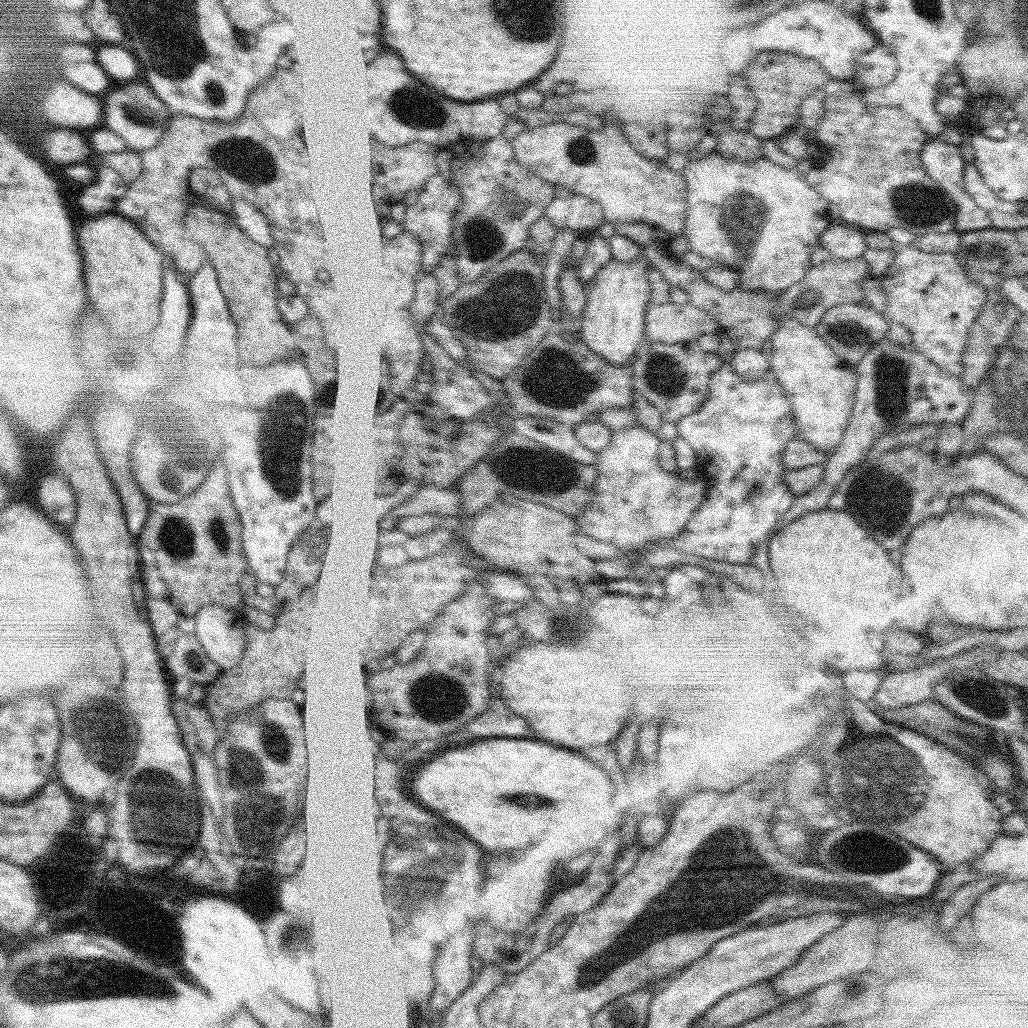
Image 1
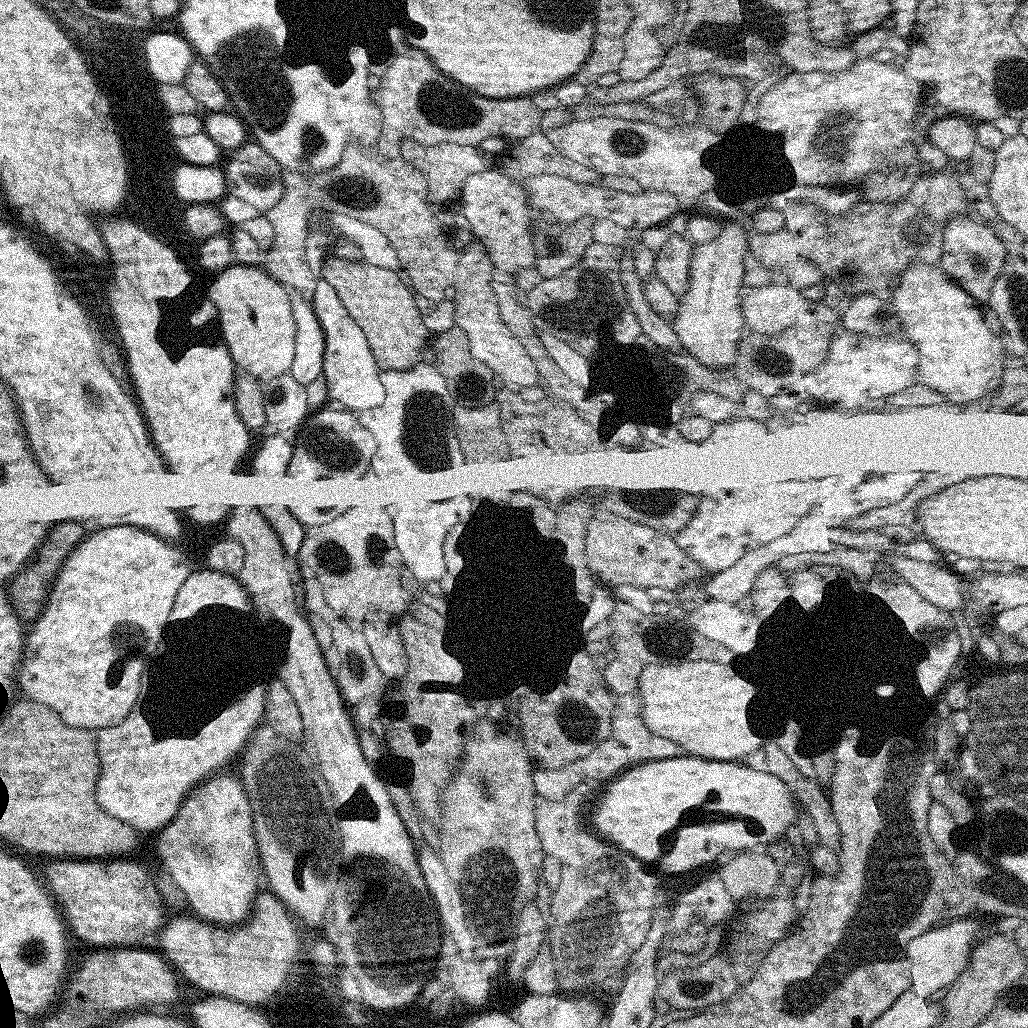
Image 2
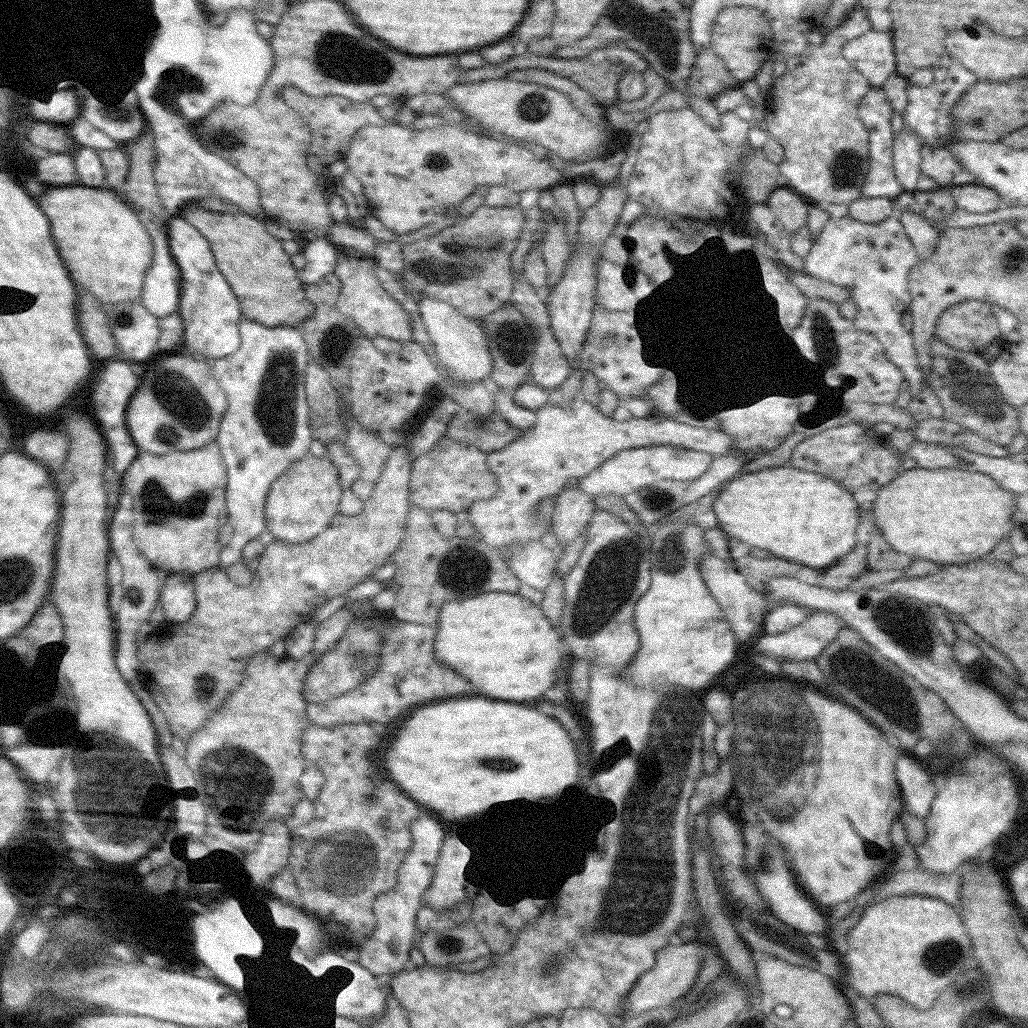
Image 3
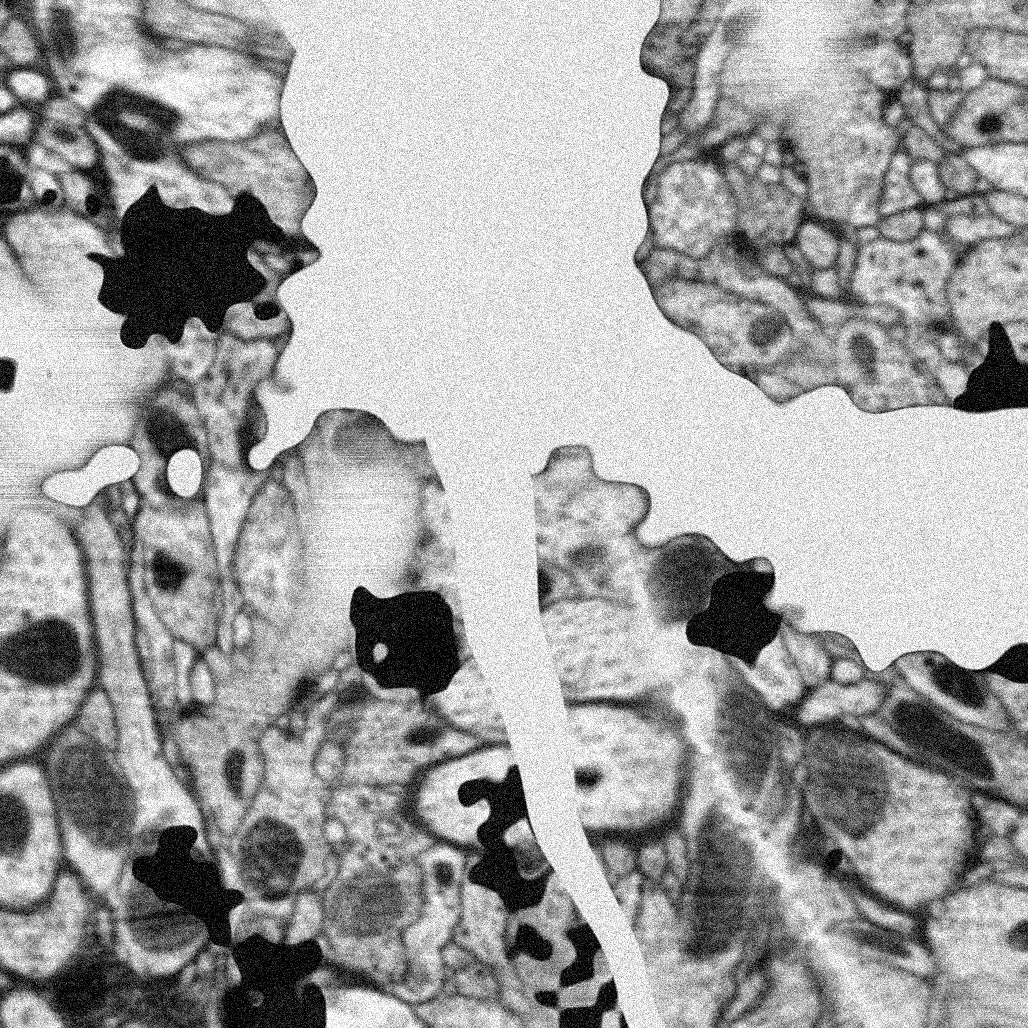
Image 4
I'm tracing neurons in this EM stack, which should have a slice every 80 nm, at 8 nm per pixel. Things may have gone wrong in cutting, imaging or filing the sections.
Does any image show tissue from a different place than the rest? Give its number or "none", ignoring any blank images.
none

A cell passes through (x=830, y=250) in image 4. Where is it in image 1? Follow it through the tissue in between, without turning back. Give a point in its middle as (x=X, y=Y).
(x=843, y=240)

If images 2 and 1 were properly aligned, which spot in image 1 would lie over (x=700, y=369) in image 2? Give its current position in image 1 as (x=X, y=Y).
(x=602, y=379)

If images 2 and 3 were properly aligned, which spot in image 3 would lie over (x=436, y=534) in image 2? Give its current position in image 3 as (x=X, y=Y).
(x=268, y=485)

